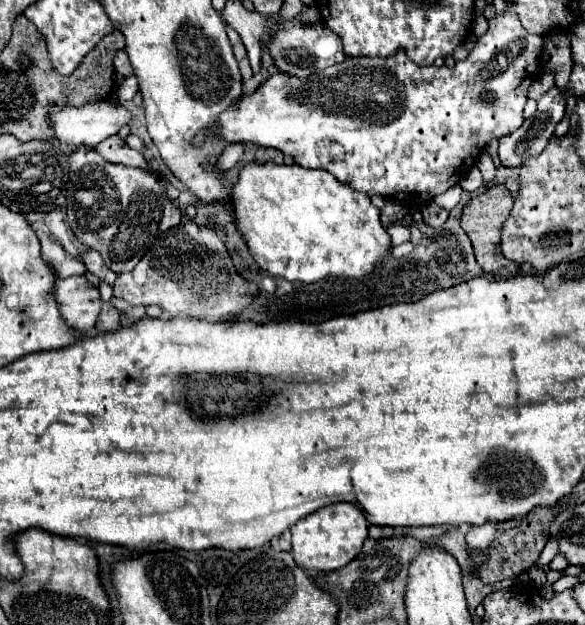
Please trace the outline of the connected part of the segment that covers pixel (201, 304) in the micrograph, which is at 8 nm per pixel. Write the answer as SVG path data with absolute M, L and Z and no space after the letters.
M183 220L179 226L161 234L159 242L149 248L131 272L117 274L113 294L129 304L157 304L173 318L229 320L253 302L259 294L259 286L235 270L215 228Z

